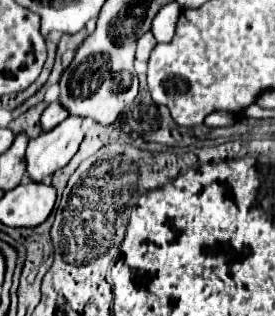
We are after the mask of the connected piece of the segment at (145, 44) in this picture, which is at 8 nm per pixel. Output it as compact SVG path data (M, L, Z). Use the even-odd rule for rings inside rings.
M147 32L143 38L139 38L139 42L137 42L137 60L147 62L151 50L155 48L155 44L157 44L157 40L153 38L151 32Z

